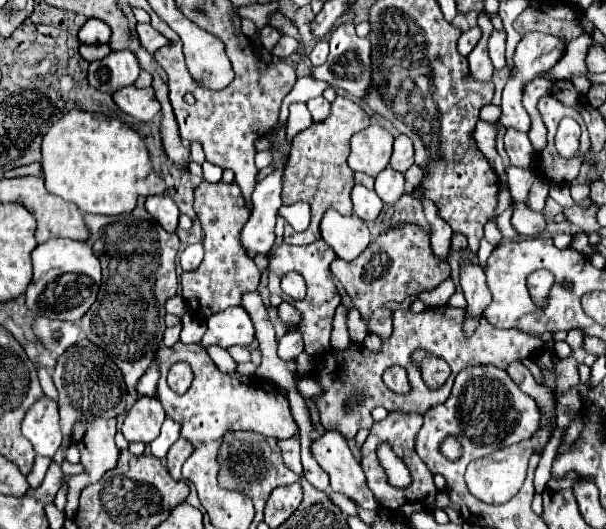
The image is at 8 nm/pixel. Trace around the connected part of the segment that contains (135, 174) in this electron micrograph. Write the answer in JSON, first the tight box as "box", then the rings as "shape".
{"box":[40,111,166,213],"shape":[[[68,111],[44,135],[40,151],[46,189],[64,201],[76,203],[84,213],[130,213],[138,197],[162,195],[166,189],[164,181],[152,169],[144,139],[120,119],[102,113]]]}

